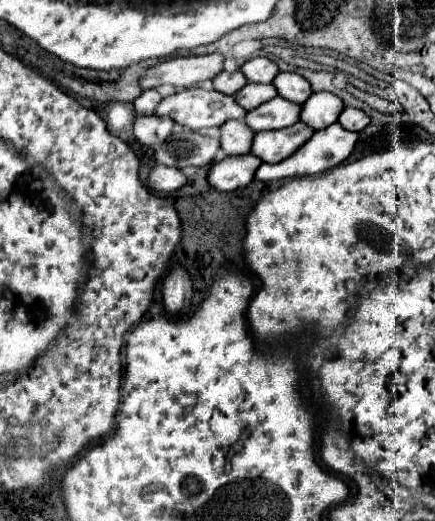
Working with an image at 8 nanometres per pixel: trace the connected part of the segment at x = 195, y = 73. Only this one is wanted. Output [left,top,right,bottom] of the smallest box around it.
[139,55,223,89]

